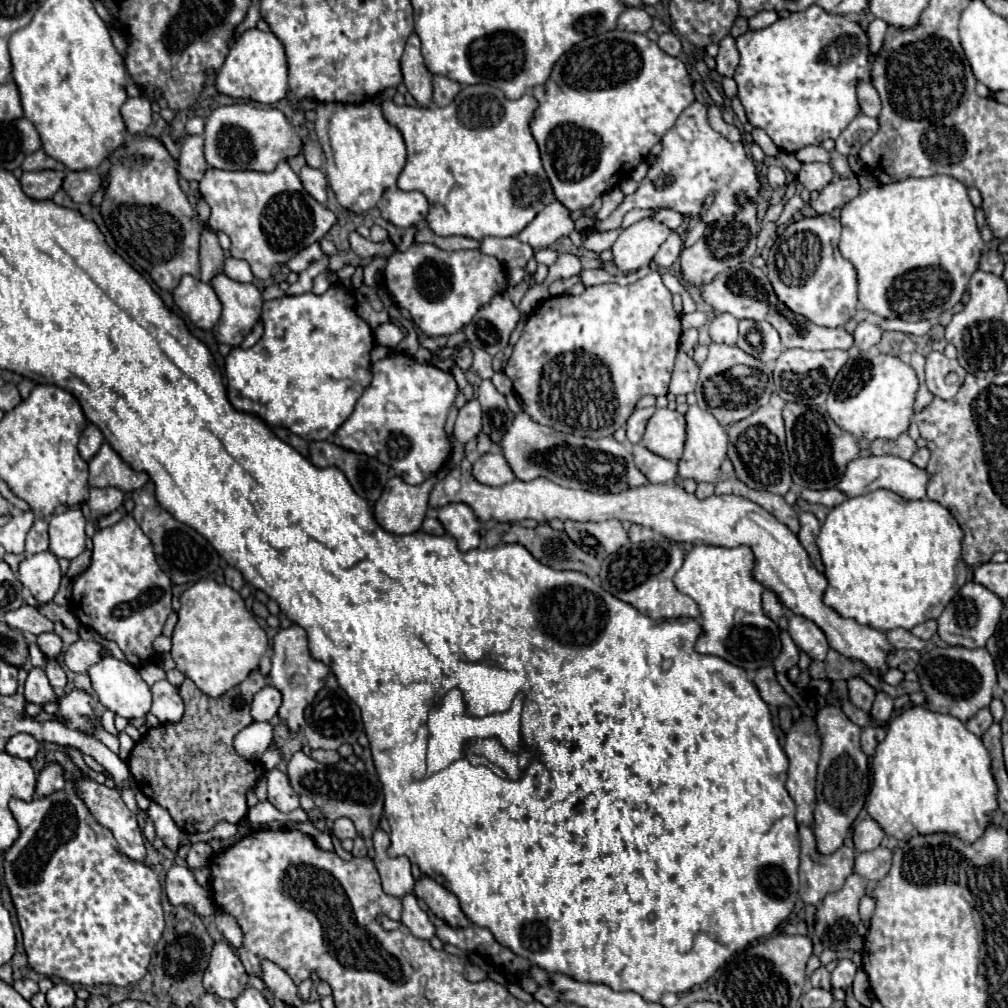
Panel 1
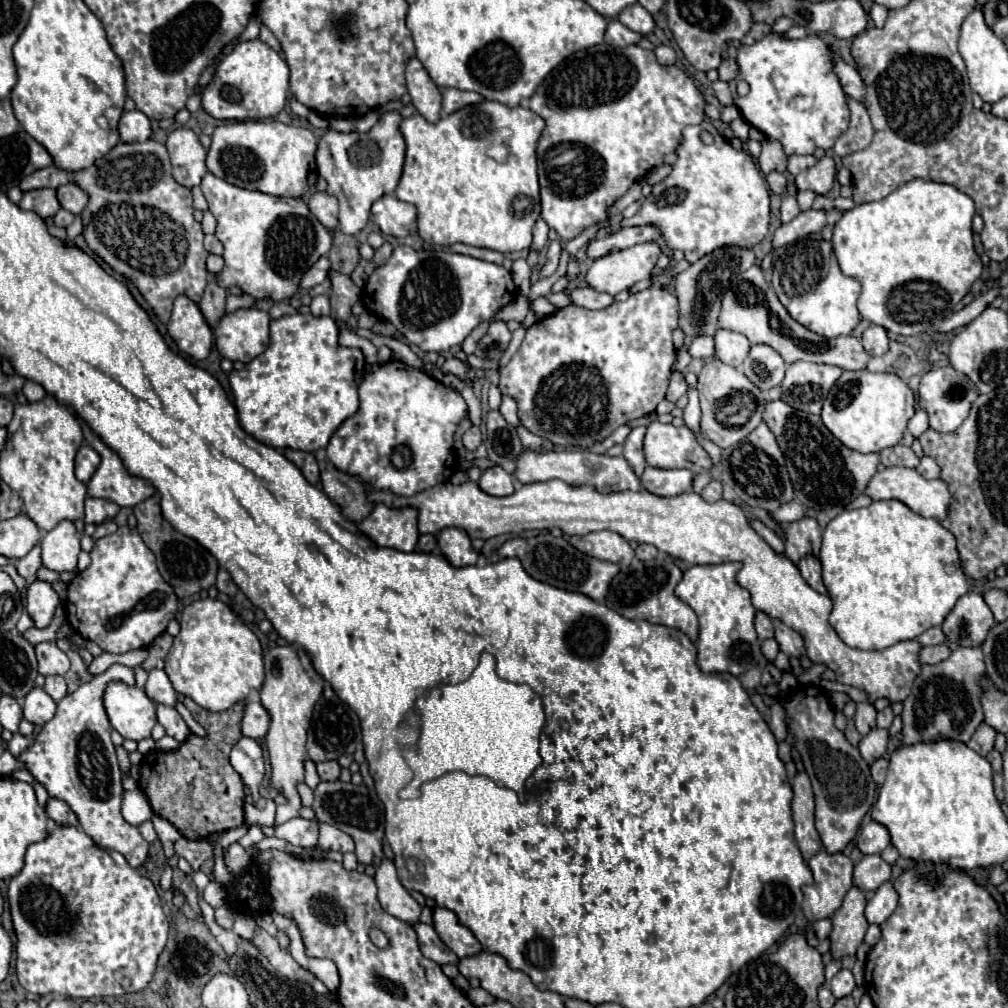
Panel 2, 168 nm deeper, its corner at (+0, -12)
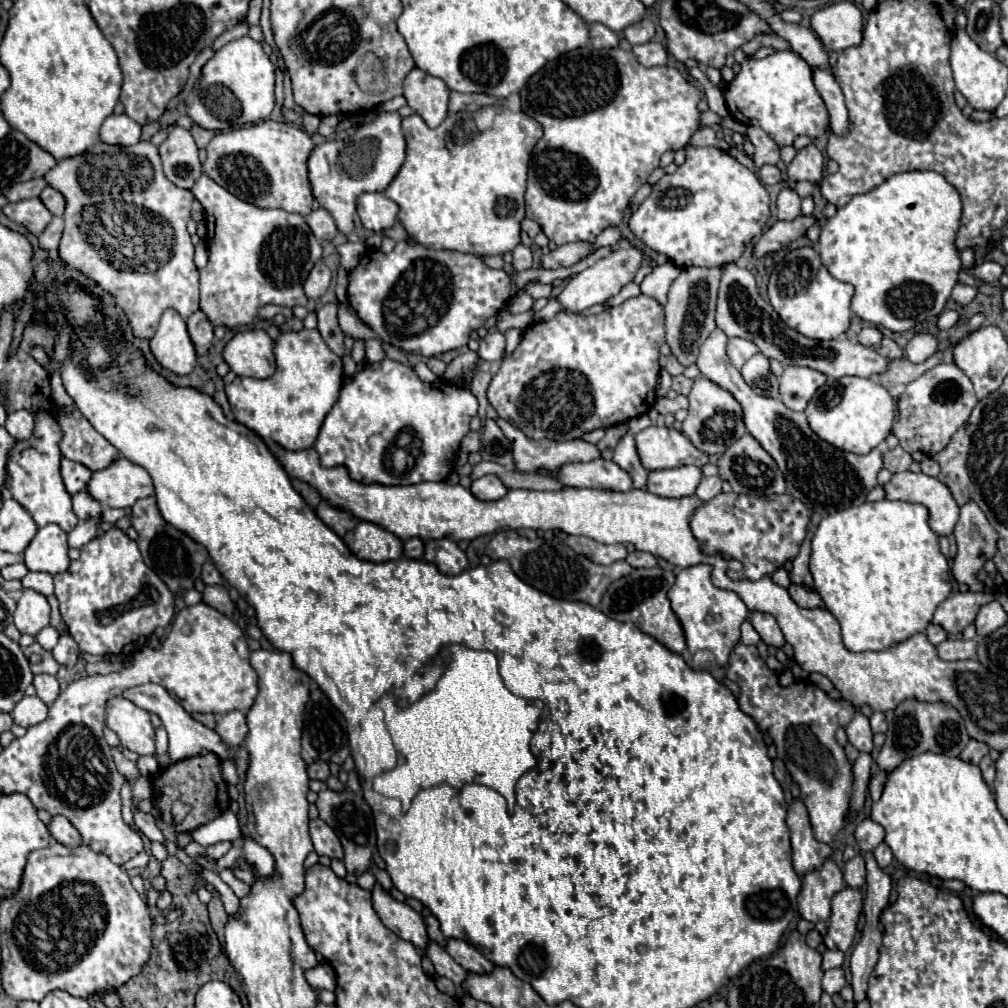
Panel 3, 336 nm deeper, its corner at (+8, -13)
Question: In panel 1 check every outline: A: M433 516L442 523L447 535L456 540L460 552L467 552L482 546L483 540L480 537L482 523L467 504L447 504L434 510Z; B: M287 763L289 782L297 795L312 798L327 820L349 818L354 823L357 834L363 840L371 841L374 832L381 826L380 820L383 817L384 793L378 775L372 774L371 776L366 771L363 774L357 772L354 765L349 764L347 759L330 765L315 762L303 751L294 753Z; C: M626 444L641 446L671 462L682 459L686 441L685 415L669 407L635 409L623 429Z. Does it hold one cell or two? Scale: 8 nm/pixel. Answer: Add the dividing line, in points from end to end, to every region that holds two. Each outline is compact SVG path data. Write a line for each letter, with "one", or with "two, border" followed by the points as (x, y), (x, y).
A: one
B: one
C: two, border (656, 408), (647, 420), (641, 442)

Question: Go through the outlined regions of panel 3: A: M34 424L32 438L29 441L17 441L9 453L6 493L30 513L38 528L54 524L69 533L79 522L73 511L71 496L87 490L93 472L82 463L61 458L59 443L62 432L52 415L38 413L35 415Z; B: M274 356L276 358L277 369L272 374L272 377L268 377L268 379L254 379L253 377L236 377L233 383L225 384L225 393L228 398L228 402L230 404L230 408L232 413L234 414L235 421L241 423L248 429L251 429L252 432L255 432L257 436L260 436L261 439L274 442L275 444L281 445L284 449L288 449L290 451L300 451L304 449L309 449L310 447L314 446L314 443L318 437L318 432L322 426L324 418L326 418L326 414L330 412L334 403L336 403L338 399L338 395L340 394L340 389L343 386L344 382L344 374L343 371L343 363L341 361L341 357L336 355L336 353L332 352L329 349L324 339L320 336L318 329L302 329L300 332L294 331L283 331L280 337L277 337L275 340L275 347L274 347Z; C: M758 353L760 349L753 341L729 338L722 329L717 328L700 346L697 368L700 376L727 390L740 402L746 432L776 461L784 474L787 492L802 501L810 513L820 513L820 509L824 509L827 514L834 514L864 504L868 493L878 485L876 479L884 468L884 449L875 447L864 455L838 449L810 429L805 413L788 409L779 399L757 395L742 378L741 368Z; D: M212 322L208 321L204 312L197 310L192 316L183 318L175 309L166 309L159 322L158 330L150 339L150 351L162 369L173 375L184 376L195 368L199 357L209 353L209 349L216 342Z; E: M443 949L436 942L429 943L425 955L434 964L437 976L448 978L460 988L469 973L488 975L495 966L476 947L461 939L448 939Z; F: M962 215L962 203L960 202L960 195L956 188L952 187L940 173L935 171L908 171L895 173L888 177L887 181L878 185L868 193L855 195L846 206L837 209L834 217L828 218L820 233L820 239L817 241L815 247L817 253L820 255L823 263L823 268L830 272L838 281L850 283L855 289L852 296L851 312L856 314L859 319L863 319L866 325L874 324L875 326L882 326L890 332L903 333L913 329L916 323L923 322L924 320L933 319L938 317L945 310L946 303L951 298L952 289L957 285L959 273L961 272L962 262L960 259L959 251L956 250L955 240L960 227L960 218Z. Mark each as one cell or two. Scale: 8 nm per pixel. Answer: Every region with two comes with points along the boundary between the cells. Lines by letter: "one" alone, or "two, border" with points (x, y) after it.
A: two, border (61, 458), (59, 461), (61, 481), (63, 487), (71, 495)
B: one
C: two, border (729, 338), (726, 345), (727, 357), (740, 370)
D: two, border (186, 319), (187, 333), (198, 358)
E: two, border (444, 950), (456, 961), (467, 972)
F: one

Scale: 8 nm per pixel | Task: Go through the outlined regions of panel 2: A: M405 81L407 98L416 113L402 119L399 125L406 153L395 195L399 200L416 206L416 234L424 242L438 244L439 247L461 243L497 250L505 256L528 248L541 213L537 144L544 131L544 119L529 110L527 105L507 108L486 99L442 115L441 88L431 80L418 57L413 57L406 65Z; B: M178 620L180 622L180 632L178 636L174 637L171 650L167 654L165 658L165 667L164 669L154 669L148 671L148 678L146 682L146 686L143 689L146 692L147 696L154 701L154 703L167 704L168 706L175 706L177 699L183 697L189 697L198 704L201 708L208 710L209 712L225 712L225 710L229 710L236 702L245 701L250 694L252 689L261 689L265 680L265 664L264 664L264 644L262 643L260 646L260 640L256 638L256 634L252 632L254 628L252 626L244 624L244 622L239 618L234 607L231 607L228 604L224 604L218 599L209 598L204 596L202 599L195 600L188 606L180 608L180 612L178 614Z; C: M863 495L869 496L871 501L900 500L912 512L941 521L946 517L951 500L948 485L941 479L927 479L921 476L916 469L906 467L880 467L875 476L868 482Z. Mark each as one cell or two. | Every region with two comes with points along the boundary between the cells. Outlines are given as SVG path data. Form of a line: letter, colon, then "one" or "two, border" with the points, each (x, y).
A: two, border (416, 112), (430, 122), (434, 122), (442, 116)
B: two, border (164, 669), (171, 686), (180, 697)
C: one

